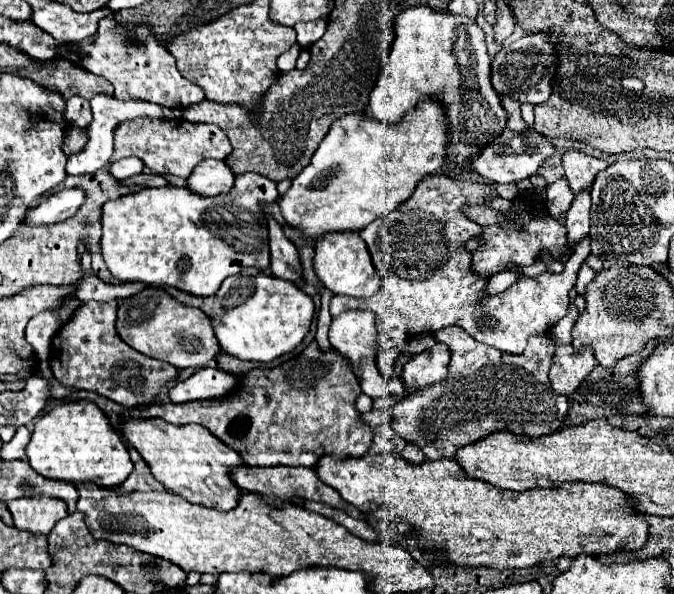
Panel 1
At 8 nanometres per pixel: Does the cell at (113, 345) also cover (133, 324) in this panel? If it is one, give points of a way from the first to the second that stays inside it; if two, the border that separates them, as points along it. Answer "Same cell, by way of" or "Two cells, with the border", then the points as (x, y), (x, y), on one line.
Two cells, with the border (117, 302), (118, 310), (115, 330), (118, 332), (121, 340), (124, 340), (128, 347), (134, 348), (137, 352), (161, 362), (168, 362), (180, 370)

